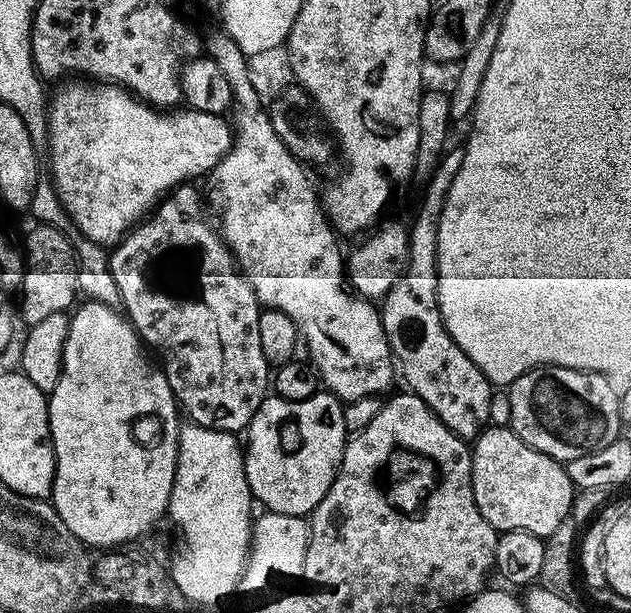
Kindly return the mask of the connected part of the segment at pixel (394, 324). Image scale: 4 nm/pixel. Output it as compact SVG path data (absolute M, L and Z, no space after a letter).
M450 148L435 167L424 186L421 210L408 226L409 261L402 275L380 302L379 312L383 331L387 335L389 352L393 354L399 373L405 376L408 388L455 435L476 438L490 424L489 412L495 389L483 371L451 339L439 311L439 275L437 274L437 248L439 247L439 219L447 203L447 191L463 167L464 148Z

